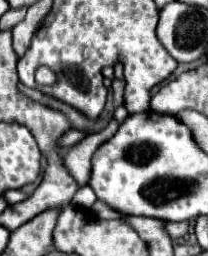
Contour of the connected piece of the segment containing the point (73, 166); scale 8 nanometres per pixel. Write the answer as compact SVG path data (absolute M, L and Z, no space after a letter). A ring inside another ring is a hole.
M112 117L110 123L98 131L98 133L90 133L86 135L80 143L76 143L68 155L64 157L64 167L68 169L68 173L74 177L74 181L78 183L78 187L84 187L88 185L88 179L90 179L90 159L94 155L94 151L104 143L108 141L118 129L118 121Z

